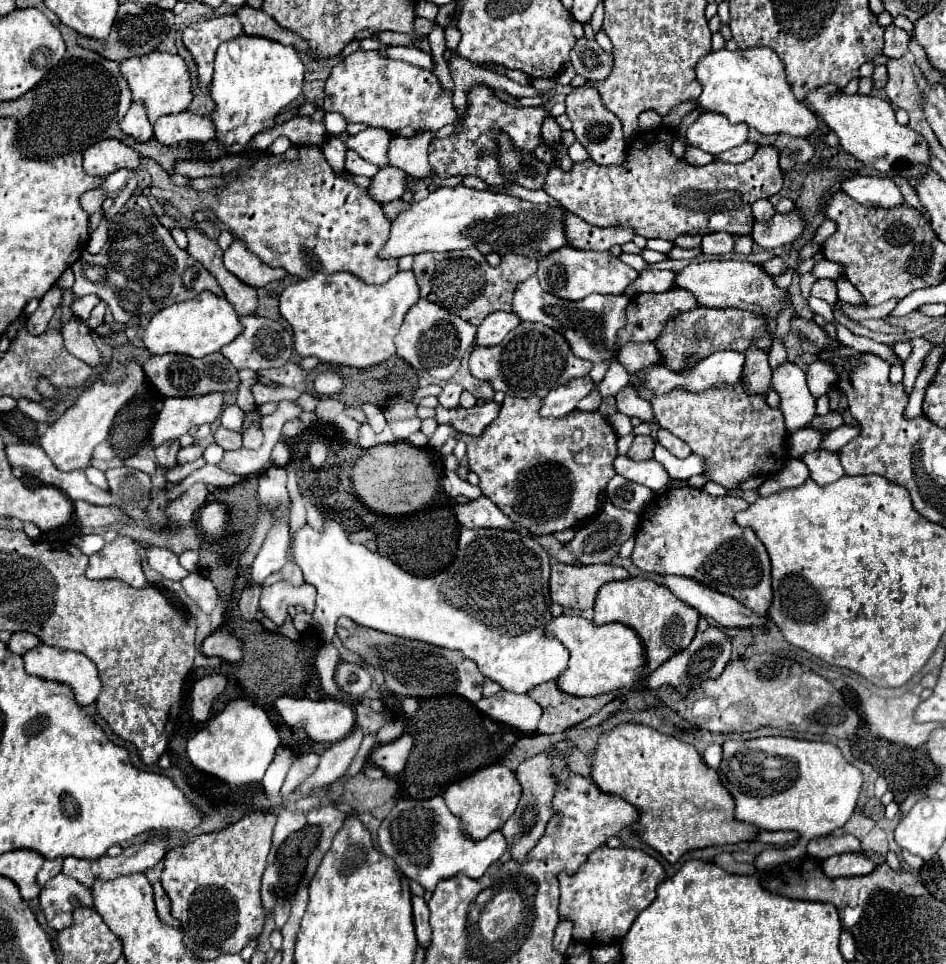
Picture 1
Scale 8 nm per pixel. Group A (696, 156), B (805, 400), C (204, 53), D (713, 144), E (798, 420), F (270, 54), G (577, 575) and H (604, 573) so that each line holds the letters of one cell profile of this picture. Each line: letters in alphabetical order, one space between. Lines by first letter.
A
B E
C
D
F
G H

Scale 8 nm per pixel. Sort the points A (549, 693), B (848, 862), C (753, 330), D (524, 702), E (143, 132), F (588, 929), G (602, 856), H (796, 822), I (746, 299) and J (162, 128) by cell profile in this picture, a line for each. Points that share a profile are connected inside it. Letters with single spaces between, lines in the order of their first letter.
A
B
C
D
E
F G
H
I
J

